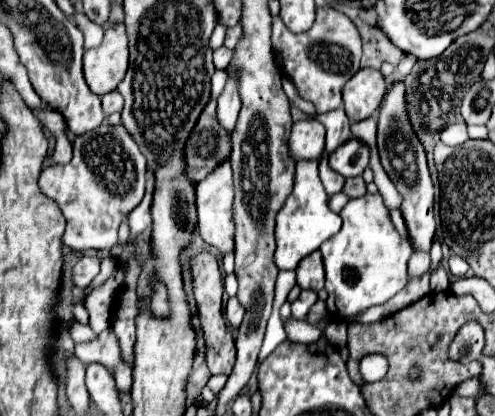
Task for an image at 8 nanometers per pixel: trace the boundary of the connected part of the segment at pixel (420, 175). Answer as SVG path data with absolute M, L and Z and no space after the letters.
M396 83L388 89L382 107L378 111L378 151L382 167L386 169L388 177L396 185L398 193L402 195L402 217L408 229L408 241L414 251L430 251L436 235L436 223L434 223L434 185L428 173L426 165L426 153L420 145L416 133L410 127L408 115L406 115L406 99L404 99L404 83Z

